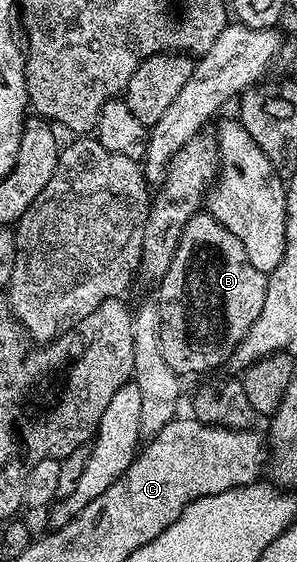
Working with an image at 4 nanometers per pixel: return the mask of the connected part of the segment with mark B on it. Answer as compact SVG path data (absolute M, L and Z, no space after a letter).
M209 212L192 216L181 232L179 247L173 256L173 264L169 264L169 272L165 272L163 279L157 283L157 305L161 316L159 343L165 364L169 364L169 368L180 376L206 375L218 371L215 369L234 355L249 328L253 328L257 316L261 316L261 308L265 308L266 287L267 275L249 264L249 256L245 256L241 240L237 240L229 228L222 226Z

